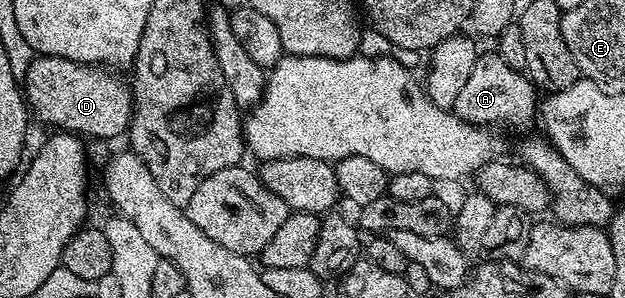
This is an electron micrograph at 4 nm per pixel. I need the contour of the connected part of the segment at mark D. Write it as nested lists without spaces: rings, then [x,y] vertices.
[[[34,55],[33,61],[23,77],[23,96],[28,107],[45,124],[54,124],[54,129],[64,130],[69,134],[98,136],[101,140],[109,140],[112,136],[126,135],[129,119],[133,116],[134,91],[128,79],[121,76],[108,76],[104,67],[96,64],[80,64],[58,56]]]

